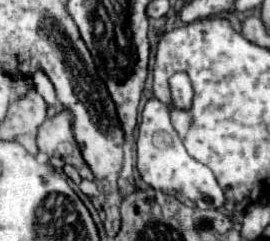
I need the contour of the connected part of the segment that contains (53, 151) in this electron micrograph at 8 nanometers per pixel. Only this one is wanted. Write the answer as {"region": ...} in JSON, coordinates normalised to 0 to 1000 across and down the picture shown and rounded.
{"region":[[[233,452],[204,469],[196,485],[181,485],[144,527],[137,602],[144,602],[144,627],[174,635],[181,651],[226,651],[241,676],[263,676],[270,693],[285,693],[307,743],[344,743],[344,718],[322,693],[322,676],[307,668],[293,602],[278,593],[278,568],[270,568],[263,461]]]}

